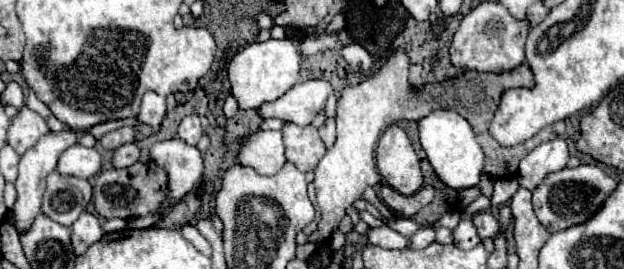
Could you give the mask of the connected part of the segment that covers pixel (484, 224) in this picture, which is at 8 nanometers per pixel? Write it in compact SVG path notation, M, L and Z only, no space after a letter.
M477 213L477 215L473 215L473 223L475 223L475 227L477 227L477 235L481 237L481 239L485 239L485 237L491 237L491 239L495 239L495 235L499 233L499 225L497 225L497 219L491 215L491 213Z

